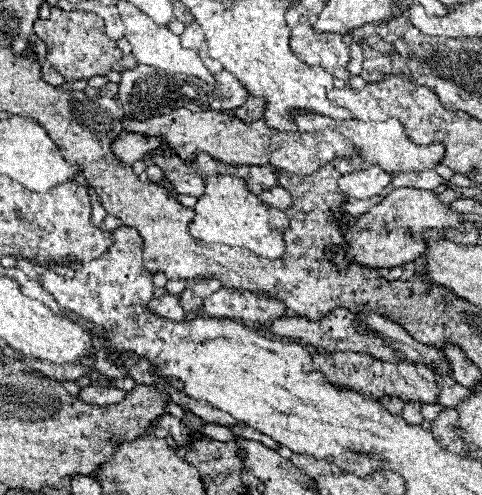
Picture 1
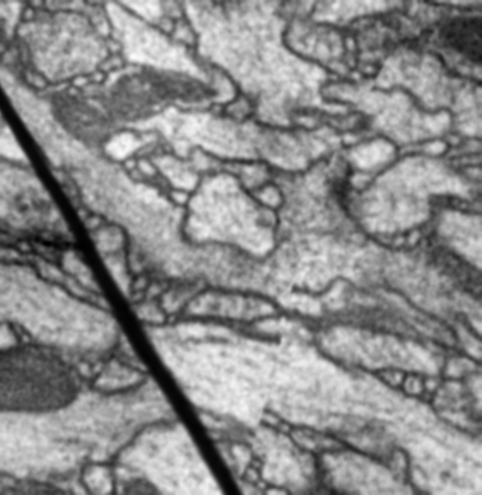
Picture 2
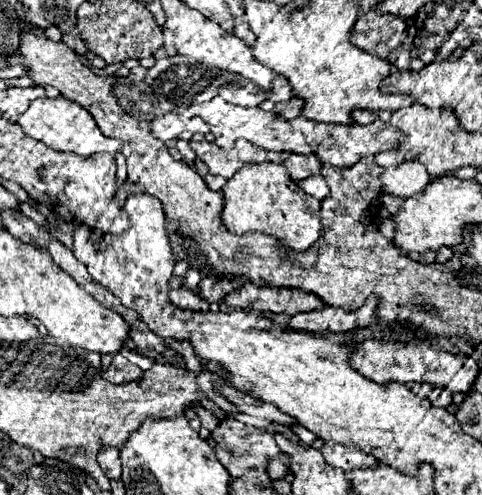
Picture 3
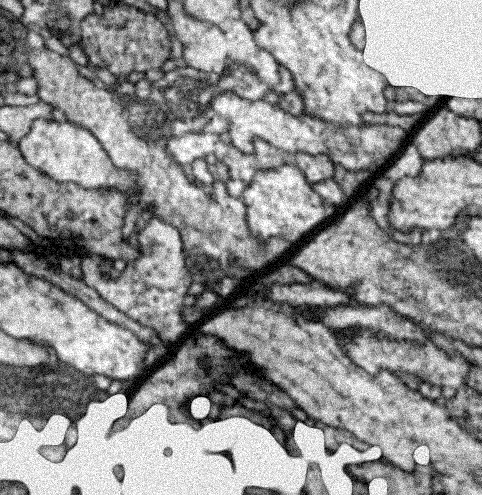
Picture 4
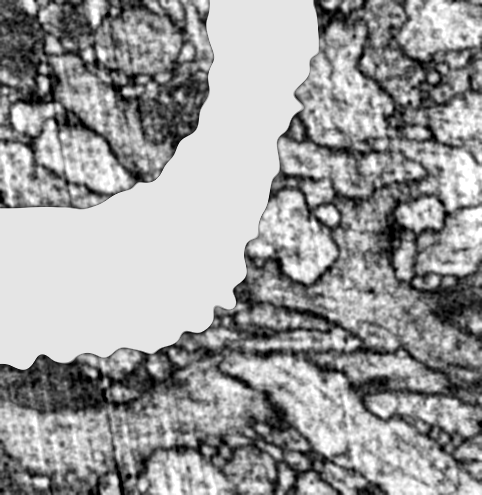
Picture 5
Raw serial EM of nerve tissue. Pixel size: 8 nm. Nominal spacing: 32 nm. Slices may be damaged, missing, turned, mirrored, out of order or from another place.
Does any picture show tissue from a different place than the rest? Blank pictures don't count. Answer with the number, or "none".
none

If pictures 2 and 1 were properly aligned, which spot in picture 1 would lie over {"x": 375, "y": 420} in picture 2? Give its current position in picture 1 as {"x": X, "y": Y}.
{"x": 375, "y": 447}

